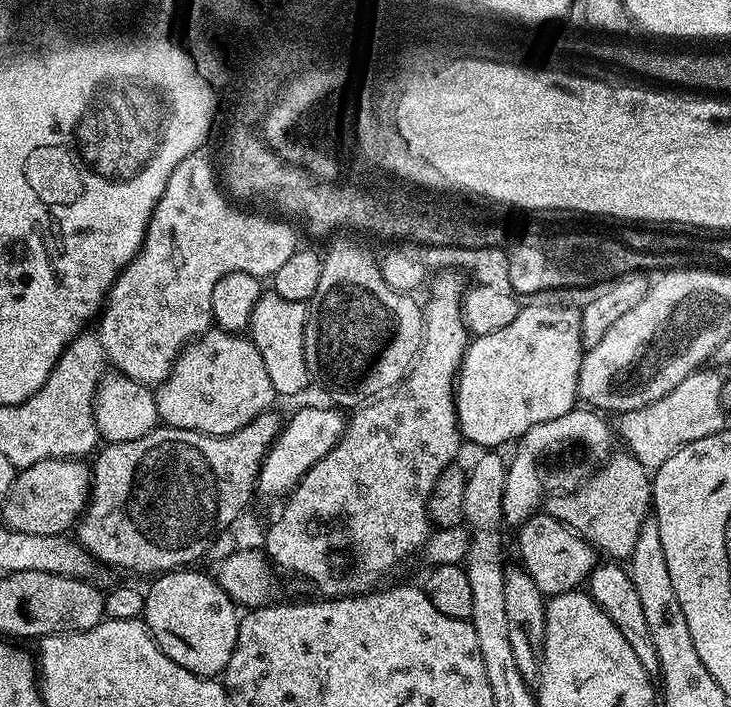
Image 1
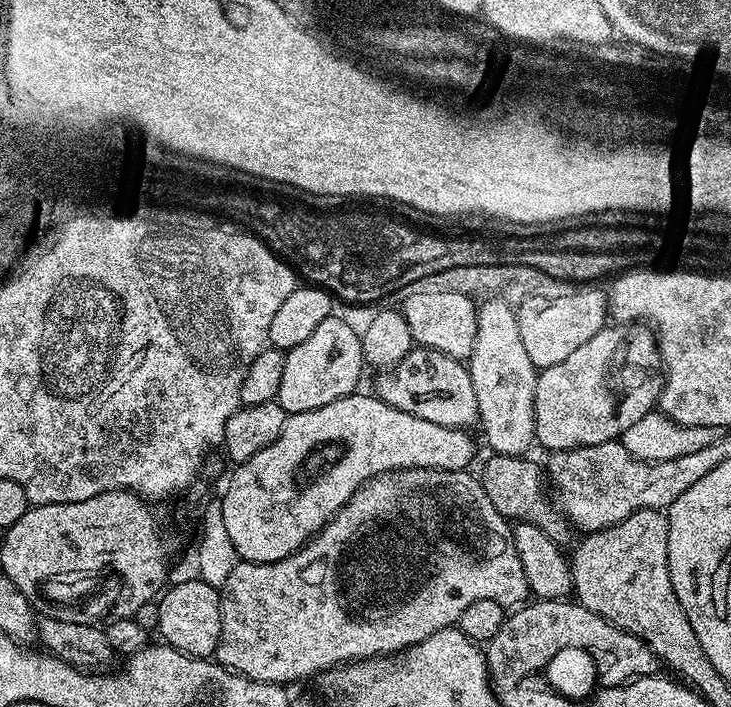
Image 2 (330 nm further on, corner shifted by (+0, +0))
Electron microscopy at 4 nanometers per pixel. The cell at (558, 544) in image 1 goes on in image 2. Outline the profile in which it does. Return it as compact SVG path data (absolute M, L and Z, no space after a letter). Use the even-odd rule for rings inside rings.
M397 468L383 472L380 476L366 481L336 515L294 554L273 564L255 564L249 560L237 562L234 570L230 570L230 578L226 578L223 588L220 589L222 634L218 638L218 646L214 653L215 663L227 668L229 672L236 672L239 676L251 680L288 686L291 680L302 680L315 672L323 674L329 668L354 660L367 660L369 656L387 656L403 651L442 628L453 627L459 621L462 610L470 606L470 602L490 598L490 602L498 602L506 610L523 605L529 599L530 593L526 570L522 570L518 550L512 541L512 528L509 521L500 516L498 510L494 510L479 479L470 473L468 470L451 472L441 468Z

